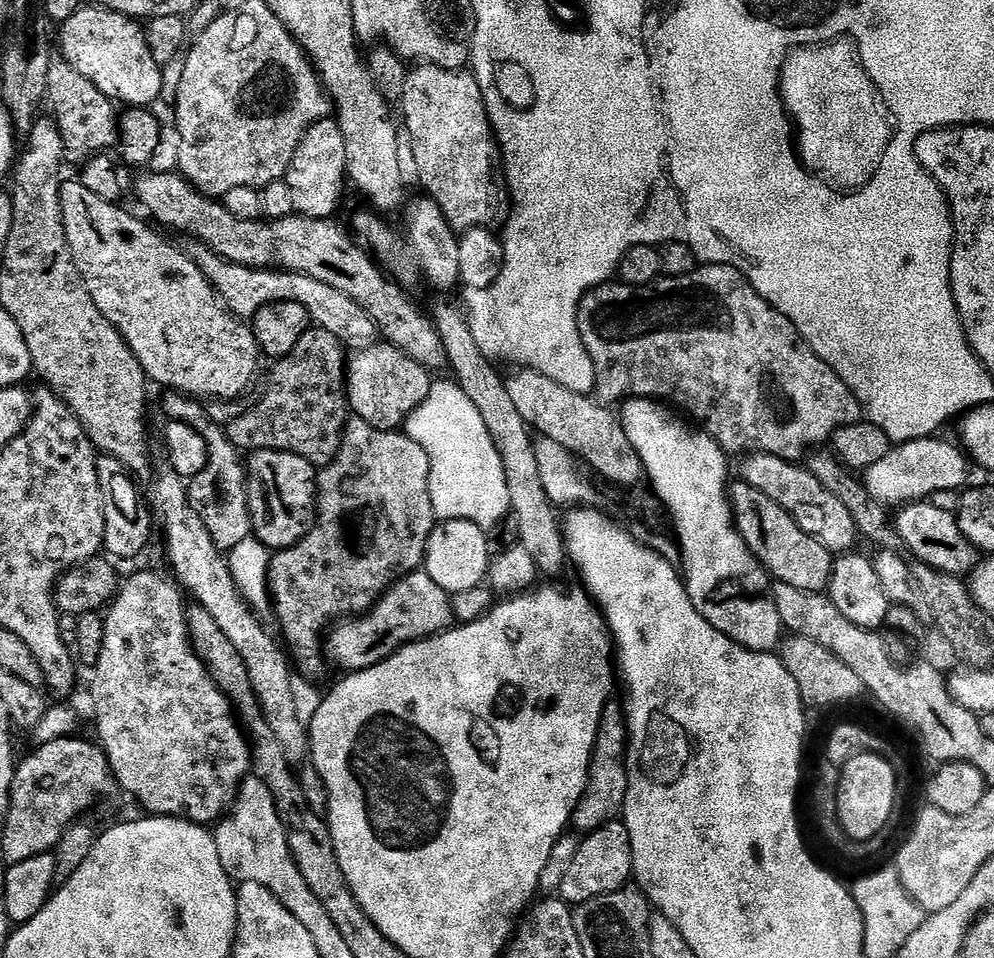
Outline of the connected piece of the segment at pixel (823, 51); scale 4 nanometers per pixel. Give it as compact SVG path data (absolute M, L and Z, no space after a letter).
M837 38L826 44L796 49L780 71L780 95L798 133L798 155L809 172L833 185L841 184L844 190L863 189L875 177L885 163L894 128L885 101L876 83L868 77L855 43Z

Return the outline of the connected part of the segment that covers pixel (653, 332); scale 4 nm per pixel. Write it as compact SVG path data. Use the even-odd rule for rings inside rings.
M725 264L697 266L690 274L661 278L648 284L645 288L632 288L629 284L619 282L600 284L580 300L578 330L586 350L590 354L594 373L594 396L601 404L616 406L625 398L635 398L637 400L658 400L667 402L677 409L685 408L689 412L687 415L693 421L701 420L701 422L696 422L699 422L703 431L717 440L720 447L728 454L761 452L762 454L774 454L783 460L800 462L805 459L806 453L810 449L823 445L820 444L823 440L824 443L831 441L832 435L839 428L854 426L861 423L862 420L860 399L846 386L844 379L826 362L822 362L822 358L818 358L818 354L814 354L812 347L802 339L800 332L790 322L790 318L786 318L778 309L770 306L770 302L766 302L766 298L762 298L762 294L758 294L758 290L754 290L752 283L734 266Z

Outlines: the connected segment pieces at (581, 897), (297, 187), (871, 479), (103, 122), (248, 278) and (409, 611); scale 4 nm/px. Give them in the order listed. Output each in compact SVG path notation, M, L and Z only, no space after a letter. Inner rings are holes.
M619 819L612 820L581 839L578 854L574 854L570 870L566 870L566 878L562 878L559 899L575 906L590 902L602 894L610 894L619 888L627 888L634 876L633 866L634 850L630 846L630 830L626 830L626 826Z
M335 118L319 120L313 126L300 148L294 154L294 162L286 177L294 194L294 210L306 218L333 219L344 200L344 184L349 183L346 166L346 138Z
M940 439L911 440L895 445L886 458L881 458L875 466L863 469L862 479L868 493L885 506L903 506L927 501L938 490L963 489L969 483L969 461L955 443L947 444Z
M63 58L53 59L50 66L47 103L52 103L56 125L64 139L69 161L87 162L101 154L108 154L120 143L120 122L117 105L90 78L78 74L74 66ZM117 111L117 112L116 112Z
M199 242L189 245L186 248L188 256L200 267L202 274L206 274L221 300L234 315L251 318L258 314L258 310L262 310L262 306L298 302L298 306L306 306L309 321L315 327L330 330L330 334L334 334L334 338L338 338L341 344L367 346L377 343L378 329L374 318L370 318L370 314L366 314L364 307L354 302L354 298L346 298L342 290L334 290L334 286L326 286L326 282L318 282L318 278L310 278L306 274L281 272L275 268L251 268L223 260L214 250Z
M417 570L412 572L410 575L403 576L402 579L396 581L396 583L393 584L392 587L389 588L388 591L385 592L379 600L377 600L376 604L369 610L369 612L367 612L367 614L356 614L351 618L345 618L339 621L339 623L337 623L335 627L333 627L331 631L327 633L326 639L322 644L322 652L326 657L327 663L329 665L337 664L338 667L345 668L343 671L348 674L361 672L370 666L374 666L378 662L382 662L383 660L388 659L388 657L393 656L399 648L404 648L408 644L413 644L415 640L425 640L427 636L436 636L439 632L447 632L449 628L453 627L453 624L454 617L452 615L452 604L450 601L449 593L444 592L442 590L442 586L438 586L438 582L434 582L434 578L430 578L430 574L428 572Z

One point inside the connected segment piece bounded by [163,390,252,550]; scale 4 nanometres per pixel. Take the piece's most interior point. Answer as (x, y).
(219, 492)

